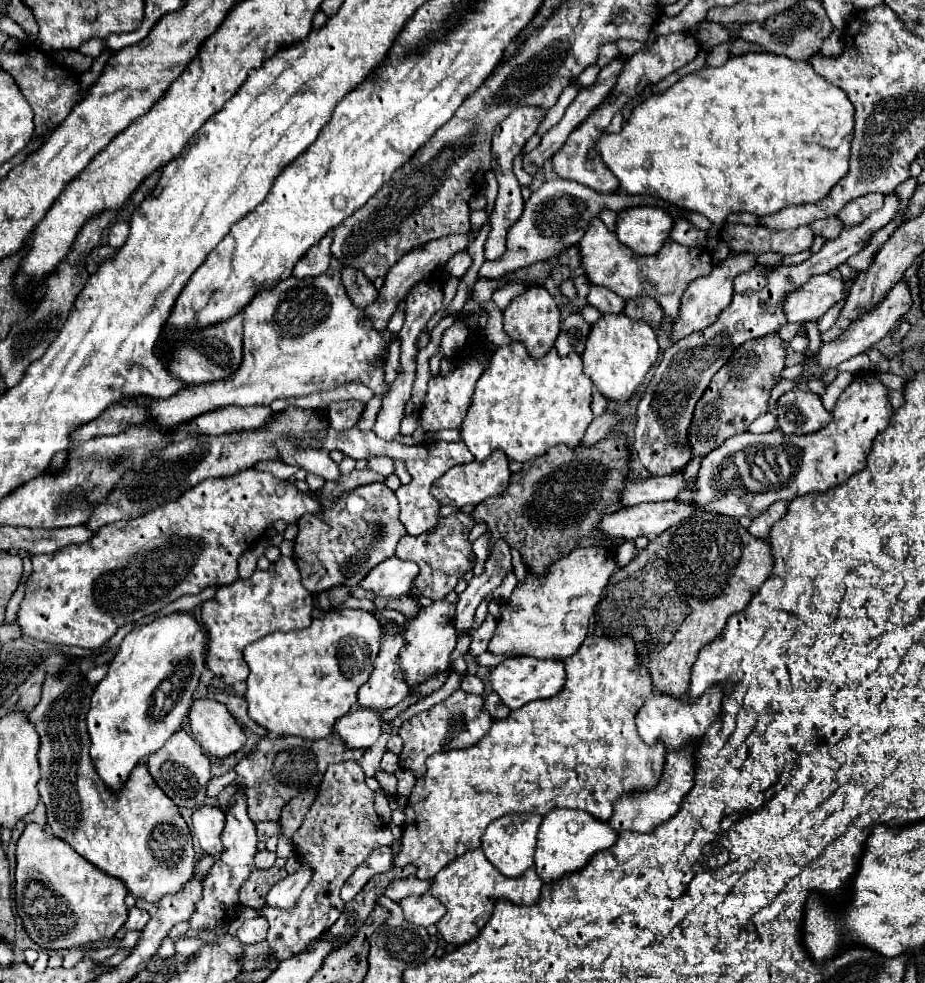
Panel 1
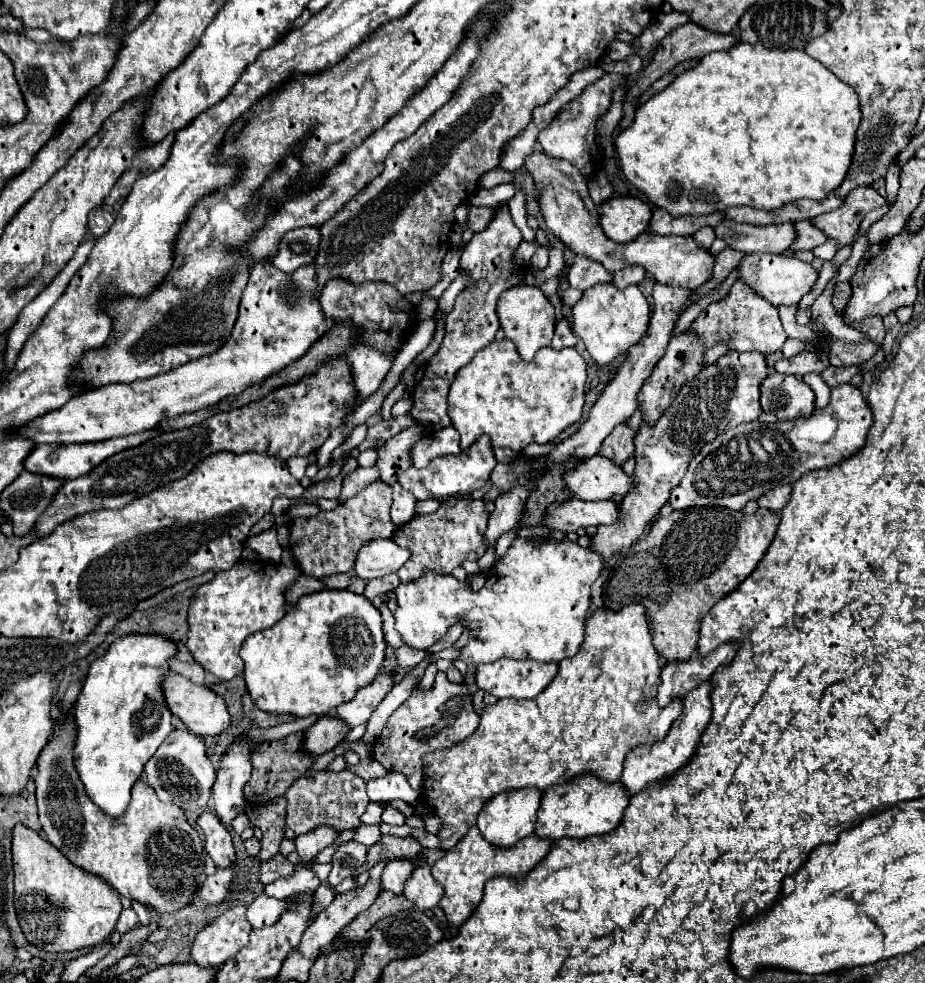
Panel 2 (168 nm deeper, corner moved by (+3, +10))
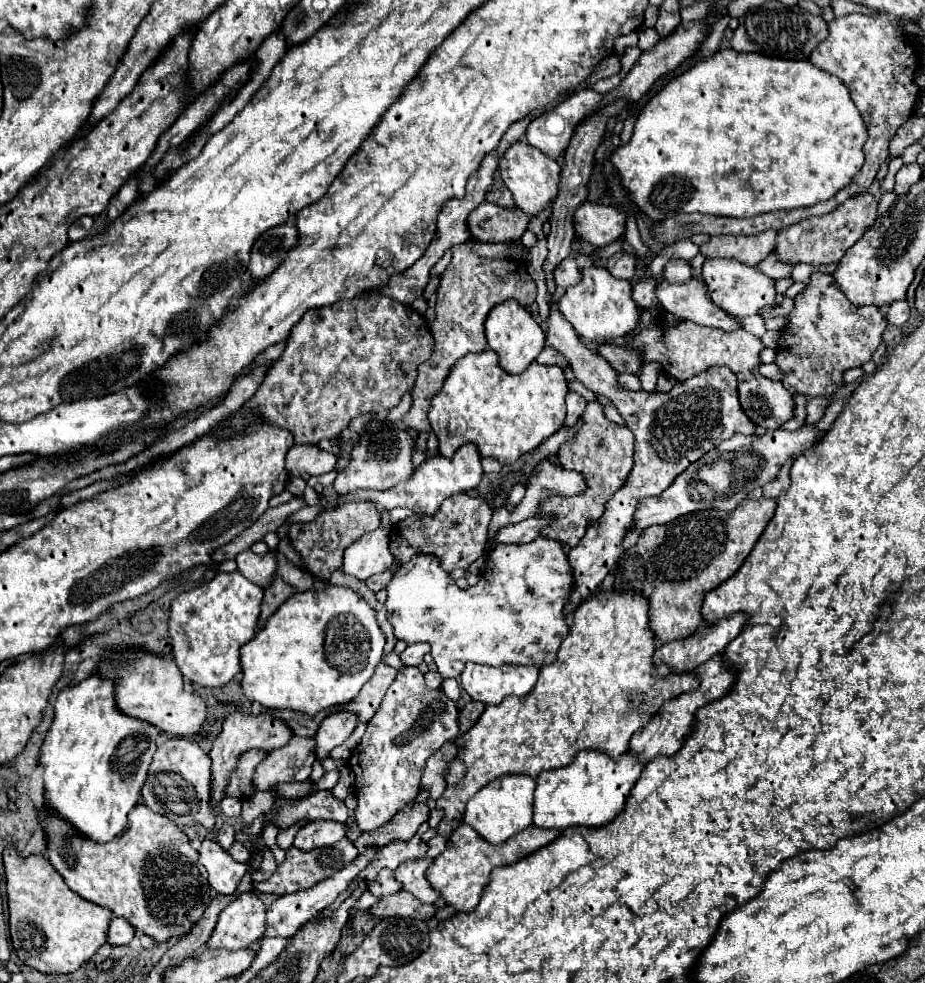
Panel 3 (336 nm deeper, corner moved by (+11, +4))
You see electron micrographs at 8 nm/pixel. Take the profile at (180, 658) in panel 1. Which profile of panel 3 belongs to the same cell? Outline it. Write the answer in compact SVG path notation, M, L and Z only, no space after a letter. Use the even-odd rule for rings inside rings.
M90 676L78 686L64 688L58 694L54 706L54 720L46 732L46 738L40 746L38 762L44 766L44 806L42 814L54 814L78 832L82 838L92 838L92 842L110 842L116 834L126 828L128 812L140 804L140 790L146 782L148 766L152 754L156 752L158 730L142 720L124 716L114 702L114 684L110 680L100 680Z

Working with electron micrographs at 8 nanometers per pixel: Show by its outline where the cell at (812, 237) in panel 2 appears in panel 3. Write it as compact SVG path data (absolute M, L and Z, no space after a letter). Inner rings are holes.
M774 254L766 256L758 266L756 266L762 274L766 274L768 278L772 280L780 280L780 278L788 278L790 276L790 270L792 270L792 264L782 264L778 262L778 258Z

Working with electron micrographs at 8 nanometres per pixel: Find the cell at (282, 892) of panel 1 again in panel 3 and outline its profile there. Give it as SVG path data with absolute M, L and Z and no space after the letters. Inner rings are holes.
M310 822L306 824L294 838L294 846L300 850L312 850L312 848L320 848L320 846L330 846L336 844L338 840L342 840L348 834L348 824L340 824L340 822Z

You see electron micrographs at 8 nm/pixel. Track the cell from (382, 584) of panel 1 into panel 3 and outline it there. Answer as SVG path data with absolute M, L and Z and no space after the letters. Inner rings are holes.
M380 526L378 530L366 534L362 540L354 542L344 550L342 570L360 580L368 580L370 576L384 572L394 562L388 544L390 544L390 532L388 528Z

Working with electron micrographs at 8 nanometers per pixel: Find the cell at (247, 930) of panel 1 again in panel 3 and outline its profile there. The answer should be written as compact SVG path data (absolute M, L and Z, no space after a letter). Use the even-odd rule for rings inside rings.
M364 850L362 854L358 854L358 858L354 858L354 862L350 862L350 866L344 866L342 870L338 870L334 876L318 882L318 886L312 886L310 890L300 890L294 894L286 894L280 896L270 908L268 908L268 928L266 928L266 936L282 936L282 938L292 938L298 928L312 920L314 916L318 916L326 906L330 906L348 886L350 882L354 882L358 878L358 874L368 866L368 862L374 858L376 850Z

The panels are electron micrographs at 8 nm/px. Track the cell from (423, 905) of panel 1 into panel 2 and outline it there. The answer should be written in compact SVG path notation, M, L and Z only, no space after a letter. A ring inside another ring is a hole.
M418 866L414 876L404 886L404 896L414 904L418 910L432 910L438 906L442 898L442 886L432 878L430 868Z

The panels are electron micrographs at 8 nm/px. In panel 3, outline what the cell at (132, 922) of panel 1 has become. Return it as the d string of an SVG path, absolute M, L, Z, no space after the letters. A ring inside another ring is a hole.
M112 918L108 928L108 942L112 946L124 946L134 938L134 928L124 918Z

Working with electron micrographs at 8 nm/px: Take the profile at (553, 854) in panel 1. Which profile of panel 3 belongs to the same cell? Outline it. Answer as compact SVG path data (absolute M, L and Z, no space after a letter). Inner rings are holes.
M582 750L578 758L570 766L562 770L548 770L536 778L534 790L534 824L540 828L556 828L566 830L568 826L604 826L612 822L626 798L640 778L644 766L638 766L630 754L622 754L618 762L614 758L606 758L600 750Z

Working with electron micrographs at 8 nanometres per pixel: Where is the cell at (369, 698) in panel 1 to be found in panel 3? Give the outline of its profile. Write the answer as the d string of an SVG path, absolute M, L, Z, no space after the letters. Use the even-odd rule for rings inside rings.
M334 712L330 716L326 716L314 736L316 740L316 758L324 760L328 758L330 750L336 748L338 744L342 744L352 730L356 728L358 718L350 712Z

